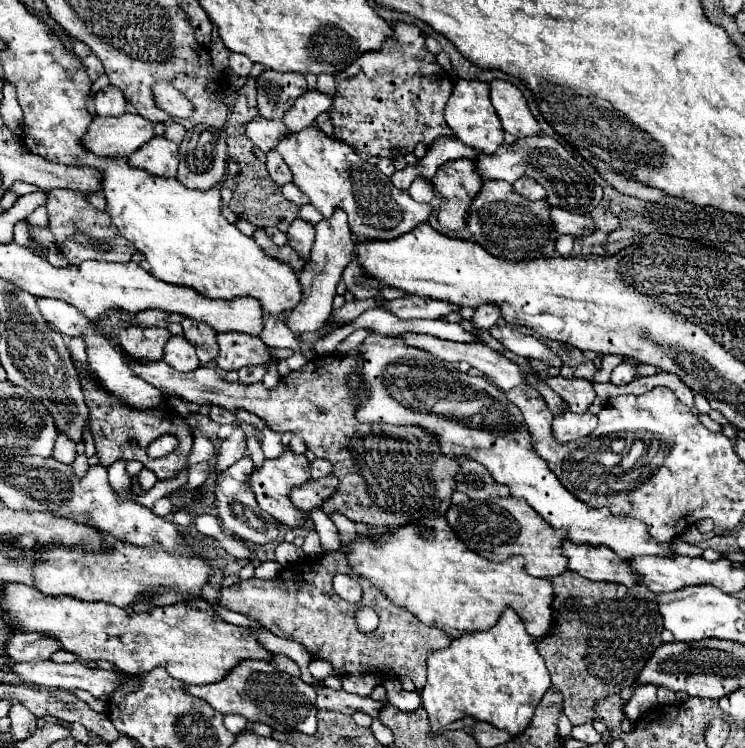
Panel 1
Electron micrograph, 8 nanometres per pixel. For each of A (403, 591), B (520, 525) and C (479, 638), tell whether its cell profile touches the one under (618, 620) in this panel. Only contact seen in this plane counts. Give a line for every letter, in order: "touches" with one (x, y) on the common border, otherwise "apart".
A: touches (552, 612)
B: touches (559, 574)
C: touches (543, 661)

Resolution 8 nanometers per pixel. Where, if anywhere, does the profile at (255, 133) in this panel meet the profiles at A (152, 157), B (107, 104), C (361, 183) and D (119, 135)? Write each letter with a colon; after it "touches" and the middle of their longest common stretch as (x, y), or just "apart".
A: apart
B: apart
C: touches (281, 140)
D: apart

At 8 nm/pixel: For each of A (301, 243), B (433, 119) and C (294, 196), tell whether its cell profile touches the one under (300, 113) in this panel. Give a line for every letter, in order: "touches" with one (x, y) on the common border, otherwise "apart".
A: apart
B: touches (330, 105)
C: apart

